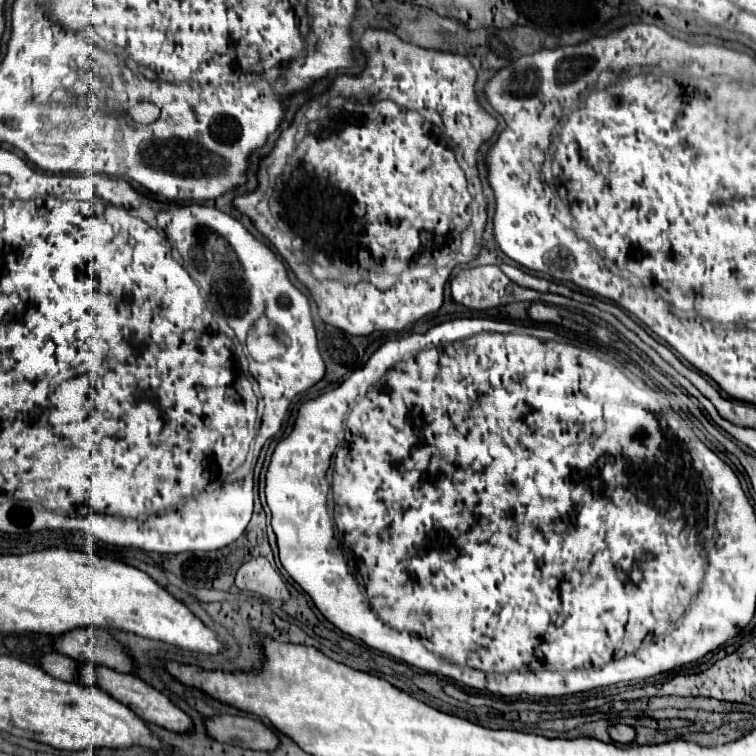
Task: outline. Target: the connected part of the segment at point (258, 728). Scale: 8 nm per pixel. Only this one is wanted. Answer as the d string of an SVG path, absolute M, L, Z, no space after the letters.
M215 716L205 722L207 732L219 740L229 742L249 750L265 750L273 752L279 746L279 738L271 732L261 720L253 720L247 716Z

